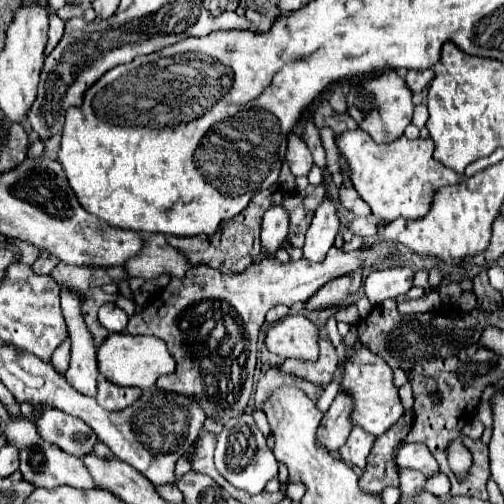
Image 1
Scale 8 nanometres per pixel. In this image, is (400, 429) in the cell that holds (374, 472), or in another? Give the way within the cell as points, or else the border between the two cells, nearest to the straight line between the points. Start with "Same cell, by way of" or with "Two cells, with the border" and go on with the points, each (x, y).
Same cell, by way of (382, 464)

